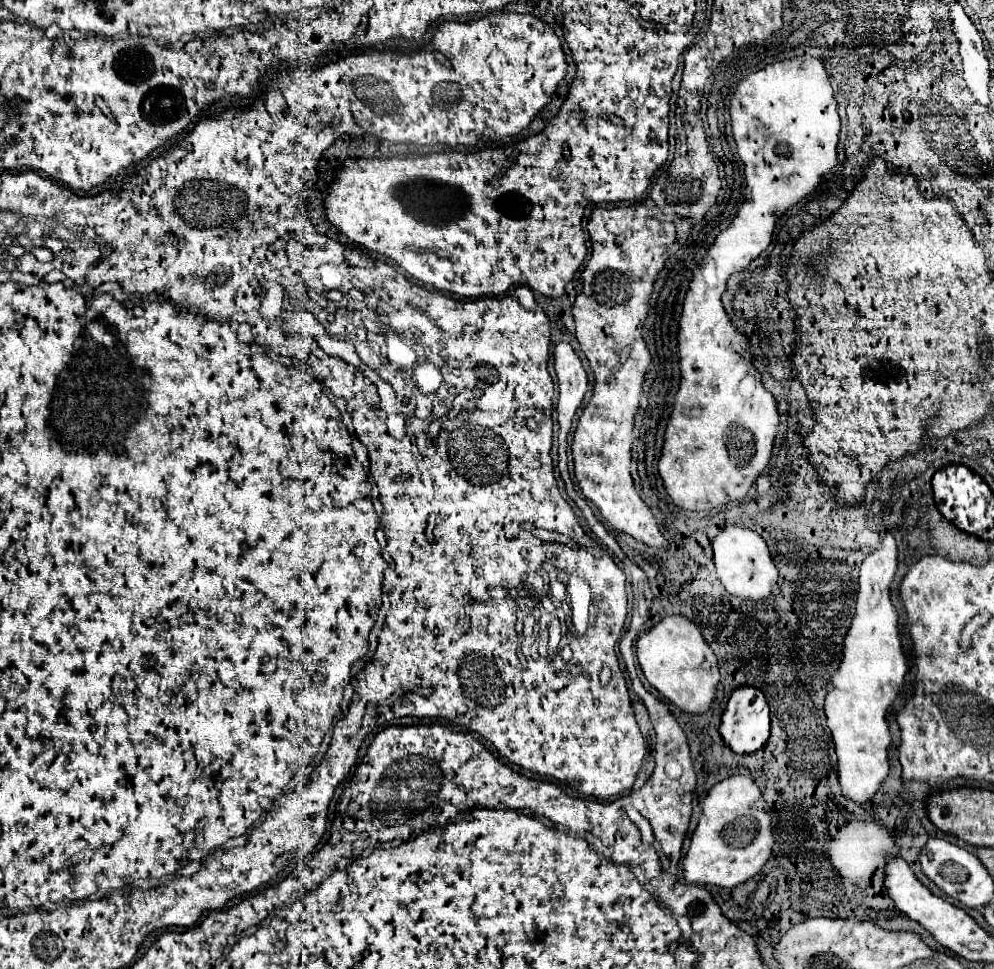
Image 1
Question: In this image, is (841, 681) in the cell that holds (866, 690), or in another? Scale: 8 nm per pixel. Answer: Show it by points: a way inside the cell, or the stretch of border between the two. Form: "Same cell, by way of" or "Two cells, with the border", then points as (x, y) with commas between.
Same cell, by way of (853, 681)

